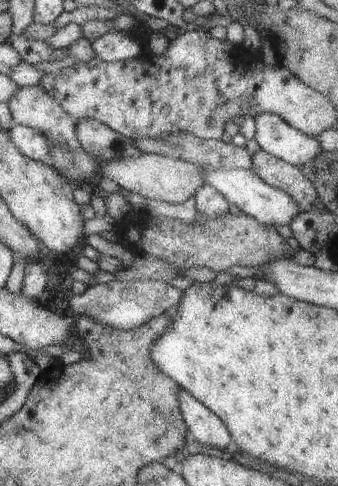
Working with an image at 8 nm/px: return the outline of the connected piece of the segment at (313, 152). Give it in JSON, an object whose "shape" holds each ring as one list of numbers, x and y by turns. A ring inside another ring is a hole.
{"shape":[[259,114,254,118,255,142,261,150,299,168,311,162,320,151,315,137,295,130,276,114]]}

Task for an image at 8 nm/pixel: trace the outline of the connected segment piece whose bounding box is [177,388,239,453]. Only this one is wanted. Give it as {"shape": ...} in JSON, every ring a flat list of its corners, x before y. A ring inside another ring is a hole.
{"shape":[[181,388,177,390,177,404,190,439,229,453,239,451,223,422]]}

